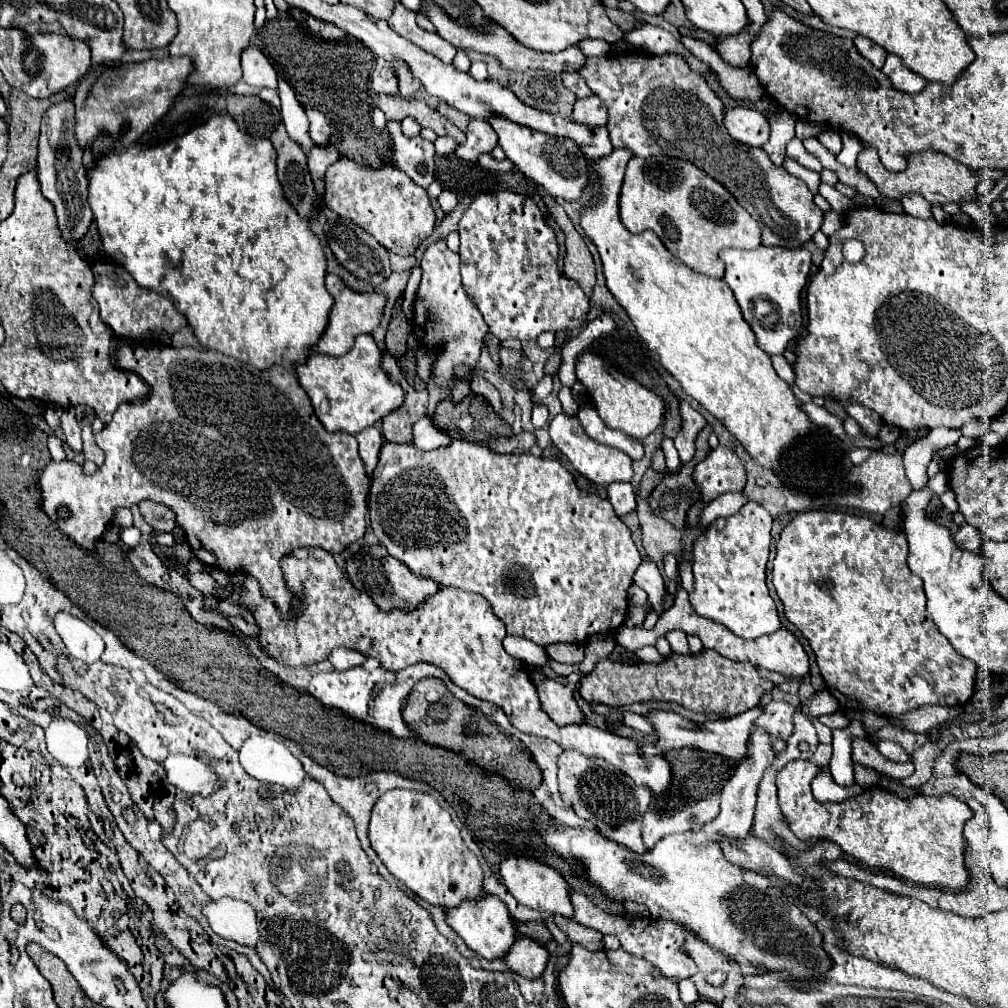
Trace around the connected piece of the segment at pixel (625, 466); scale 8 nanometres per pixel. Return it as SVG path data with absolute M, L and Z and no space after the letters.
M558 414L552 424L550 424L550 438L552 444L572 462L572 466L586 476L590 482L598 484L598 486L608 486L612 482L630 482L634 472L632 472L632 460L628 454L624 454L618 448L600 444L596 440L592 440L584 430L582 424L578 422L578 418L570 418L566 414Z

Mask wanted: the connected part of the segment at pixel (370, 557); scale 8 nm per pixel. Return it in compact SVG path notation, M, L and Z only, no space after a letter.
M372 546L372 548L358 550L346 562L346 574L358 590L364 590L366 594L370 594L370 598L374 602L378 602L378 606L386 612L402 610L402 608L412 610L414 606L420 606L426 598L430 598L430 594L436 594L442 588L438 582L434 582L430 578L420 578L414 572L410 572L410 568L404 562L390 558L390 554L386 554L384 546Z

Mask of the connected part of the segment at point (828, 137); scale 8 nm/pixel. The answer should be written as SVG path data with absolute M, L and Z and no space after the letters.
M826 130L818 136L818 140L832 152L832 154L838 154L842 150L842 140L840 140L840 134L834 132L834 130Z

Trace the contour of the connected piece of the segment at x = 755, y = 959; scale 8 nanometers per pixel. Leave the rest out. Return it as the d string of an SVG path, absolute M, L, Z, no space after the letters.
M754 728L754 734L750 736L750 750L746 760L736 768L736 774L724 784L720 792L720 814L716 820L712 820L708 826L700 828L698 832L682 832L662 838L654 850L648 850L644 854L636 854L620 844L614 844L600 832L592 830L576 830L560 824L560 830L542 830L542 838L546 844L558 852L562 858L578 858L580 864L586 868L588 880L592 886L602 888L606 896L610 896L616 902L634 900L638 904L644 904L650 908L652 918L664 918L682 924L684 928L692 930L696 938L712 946L714 950L722 952L728 958L746 960L748 964L756 968L764 968L768 972L786 972L792 976L790 984L804 988L810 982L824 982L826 972L832 968L830 956L822 948L822 934L816 930L816 926L800 912L798 906L786 900L780 886L776 888L774 882L770 882L766 876L742 870L740 866L728 862L722 854L720 842L724 838L746 838L750 834L750 826L754 820L754 806L756 806L756 792L758 782L764 774L764 770L774 762L774 752L770 746L770 736Z

